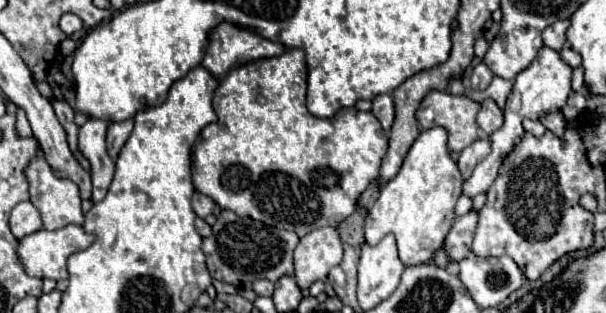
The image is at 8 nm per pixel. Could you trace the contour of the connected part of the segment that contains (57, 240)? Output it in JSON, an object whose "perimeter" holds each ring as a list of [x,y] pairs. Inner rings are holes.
{"perimeter":[[[68,224],[68,226],[60,228],[60,230],[52,230],[52,232],[38,230],[34,234],[24,236],[20,240],[20,246],[18,246],[18,256],[20,256],[20,260],[26,266],[26,272],[30,276],[62,280],[62,278],[68,278],[68,270],[66,270],[68,256],[74,254],[74,252],[80,252],[80,250],[86,250],[92,242],[94,242],[94,236],[88,234],[82,226]]]}

